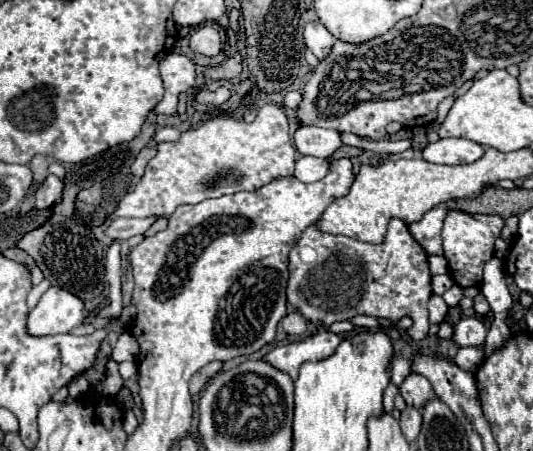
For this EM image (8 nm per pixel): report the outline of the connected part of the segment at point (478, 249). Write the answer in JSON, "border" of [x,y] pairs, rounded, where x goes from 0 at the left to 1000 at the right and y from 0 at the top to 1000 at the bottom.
{"border":[[[842,463],[831,494],[831,565],[842,583],[842,605],[861,636],[899,636],[906,619],[906,588],[925,570],[925,539],[944,508],[936,477],[880,477]]]}

